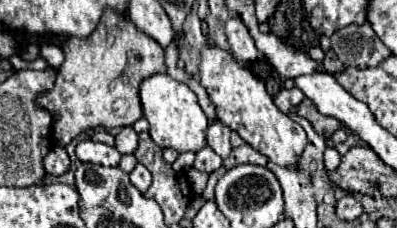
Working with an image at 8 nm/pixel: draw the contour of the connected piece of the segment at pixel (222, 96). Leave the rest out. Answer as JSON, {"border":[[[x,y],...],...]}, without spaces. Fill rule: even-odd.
{"border":[[[206,44],[202,48],[198,76],[202,76],[202,86],[208,92],[220,122],[230,126],[230,130],[236,130],[244,142],[268,156],[278,166],[296,164],[296,158],[300,156],[300,142],[306,142],[306,132],[300,124],[292,122],[274,106],[262,80],[258,80],[248,68],[240,66],[230,52],[214,44]]]}

